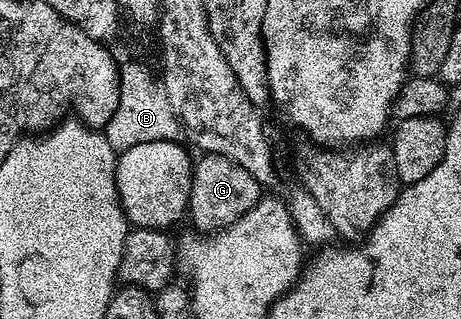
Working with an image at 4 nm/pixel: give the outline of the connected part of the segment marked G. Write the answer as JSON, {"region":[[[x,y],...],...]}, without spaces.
{"region":[[[202,155],[193,165],[193,181],[189,195],[188,219],[193,219],[192,227],[202,234],[213,234],[218,230],[230,228],[236,220],[243,218],[263,198],[263,186],[252,177],[243,166],[228,160],[227,157],[215,155]]]}

